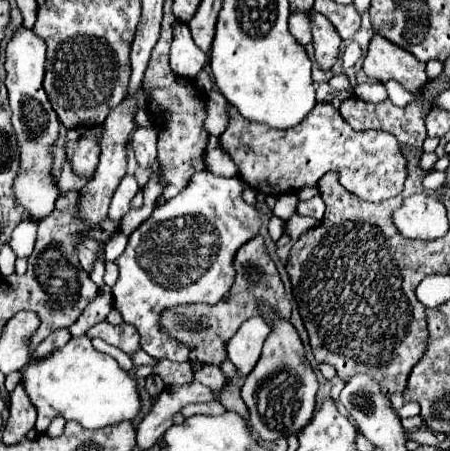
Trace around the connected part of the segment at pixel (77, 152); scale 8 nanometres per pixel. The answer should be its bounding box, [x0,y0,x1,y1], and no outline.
[67,137,99,179]

